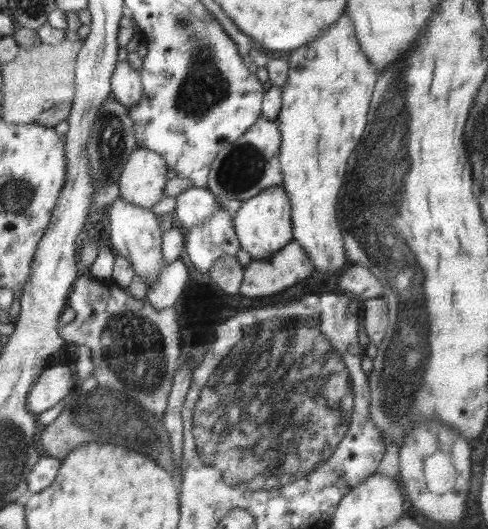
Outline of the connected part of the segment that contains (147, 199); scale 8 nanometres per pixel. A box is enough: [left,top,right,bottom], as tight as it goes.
[119,146,168,210]

